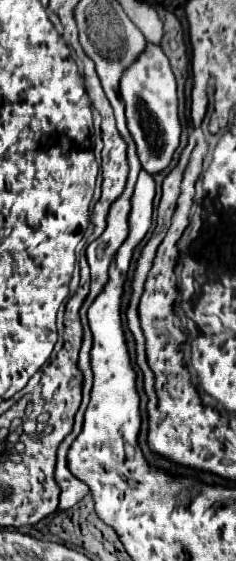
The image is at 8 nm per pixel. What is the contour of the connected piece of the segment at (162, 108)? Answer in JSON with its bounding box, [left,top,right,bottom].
[119,43,181,175]

